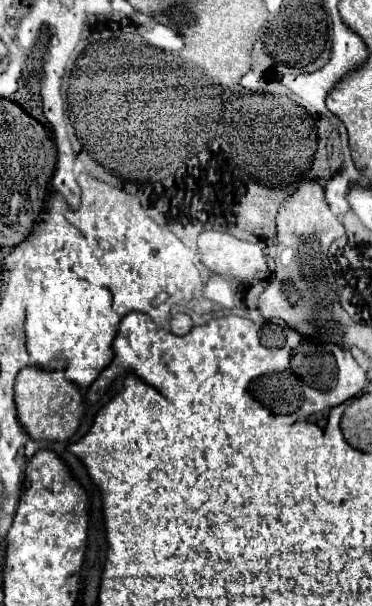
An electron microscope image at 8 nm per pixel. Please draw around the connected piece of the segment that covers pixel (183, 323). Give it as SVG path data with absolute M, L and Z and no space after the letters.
M174 314L174 318L170 320L170 332L176 334L176 336L184 336L192 330L192 318L188 314Z

